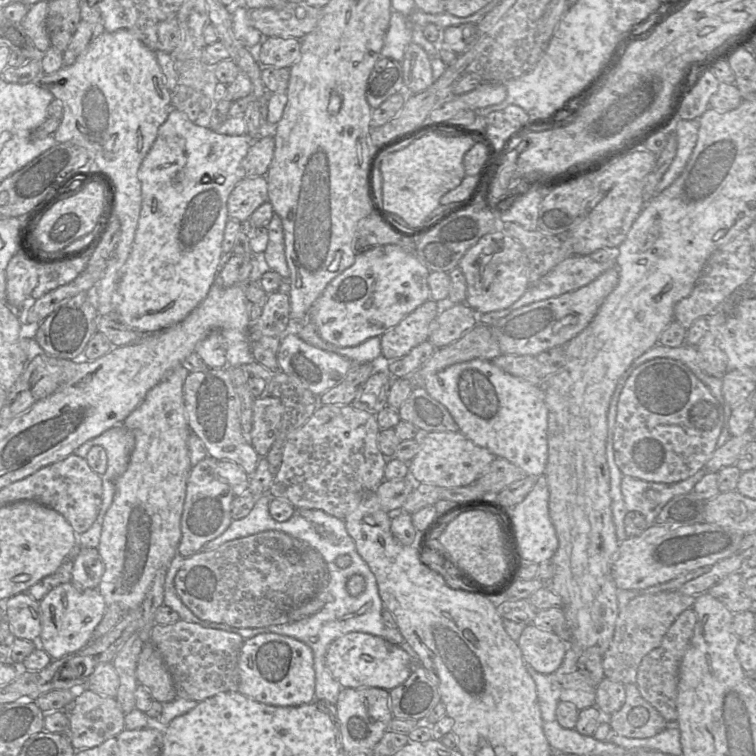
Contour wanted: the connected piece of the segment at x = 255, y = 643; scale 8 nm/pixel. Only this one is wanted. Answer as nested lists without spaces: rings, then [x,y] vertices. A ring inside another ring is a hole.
[[[262,633],[244,641],[239,658],[238,691],[268,705],[291,707],[315,700],[315,669],[312,649],[280,634]]]

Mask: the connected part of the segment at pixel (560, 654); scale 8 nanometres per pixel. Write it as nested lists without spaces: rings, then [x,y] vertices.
[[[533,624],[525,626],[517,644],[523,659],[541,674],[555,672],[563,662],[567,643]]]

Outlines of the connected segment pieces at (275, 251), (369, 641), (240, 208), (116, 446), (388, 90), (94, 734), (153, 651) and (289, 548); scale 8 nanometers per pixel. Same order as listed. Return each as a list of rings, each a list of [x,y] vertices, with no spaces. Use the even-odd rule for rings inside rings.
[[[274,213],[267,228],[269,241],[261,257],[261,262],[265,268],[279,273],[284,280],[288,280],[290,271],[286,261],[283,225],[280,216]]]
[[[351,632],[334,640],[327,649],[325,664],[342,688],[375,687],[387,691],[404,683],[414,668],[414,660],[401,647],[363,632]]]
[[[265,176],[245,177],[229,195],[229,219],[245,224],[253,212],[268,201],[268,184]]]
[[[120,424],[85,442],[74,453],[81,458],[86,458],[89,450],[96,445],[102,446],[107,453],[107,470],[101,476],[103,495],[100,508],[100,511],[107,512],[114,498],[116,479],[128,467],[135,446],[135,438],[127,428]]]
[[[380,57],[368,78],[366,100],[372,110],[390,96],[404,91],[402,63]]]
[[[86,688],[76,691],[68,715],[75,751],[97,747],[125,730],[126,714],[117,700]]]
[[[146,642],[138,657],[136,678],[145,686],[154,700],[161,703],[177,698],[173,679],[157,648]]]
[[[268,530],[188,557],[176,574],[175,589],[201,620],[236,628],[260,628],[304,619],[299,609],[328,582],[327,564],[317,550],[284,532]]]

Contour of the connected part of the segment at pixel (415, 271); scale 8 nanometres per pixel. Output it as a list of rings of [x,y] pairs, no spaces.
[[[378,245],[357,253],[355,261],[336,276],[324,289],[310,308],[307,321],[317,330],[320,337],[338,347],[357,346],[369,338],[381,337],[395,327],[404,317],[430,299],[427,283],[429,270],[410,253],[397,245]]]

